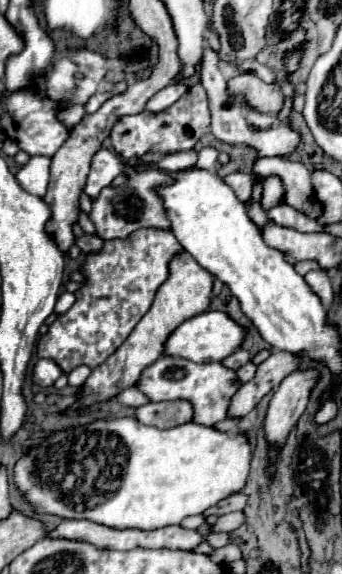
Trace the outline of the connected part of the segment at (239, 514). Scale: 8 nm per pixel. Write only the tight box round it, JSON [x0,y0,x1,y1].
[215,511,247,531]

